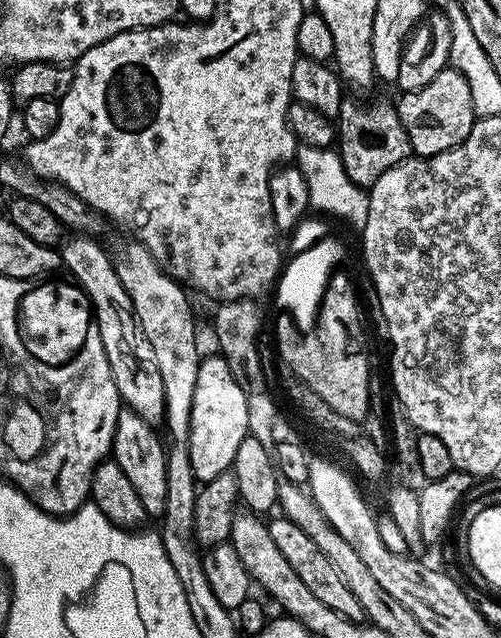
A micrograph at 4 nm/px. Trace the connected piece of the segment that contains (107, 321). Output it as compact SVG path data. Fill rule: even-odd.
M80 234L70 238L61 244L62 261L65 270L71 271L69 274L90 299L94 318L98 320L100 337L104 341L104 353L112 369L112 381L116 381L118 398L129 410L144 417L144 421L152 425L161 424L166 418L166 402L160 365L156 365L156 353L152 353L152 345L148 337L144 337L144 329L140 329L138 318L134 315L132 301L124 285L120 285L120 277L116 277L114 260L108 251L98 244L97 238Z

